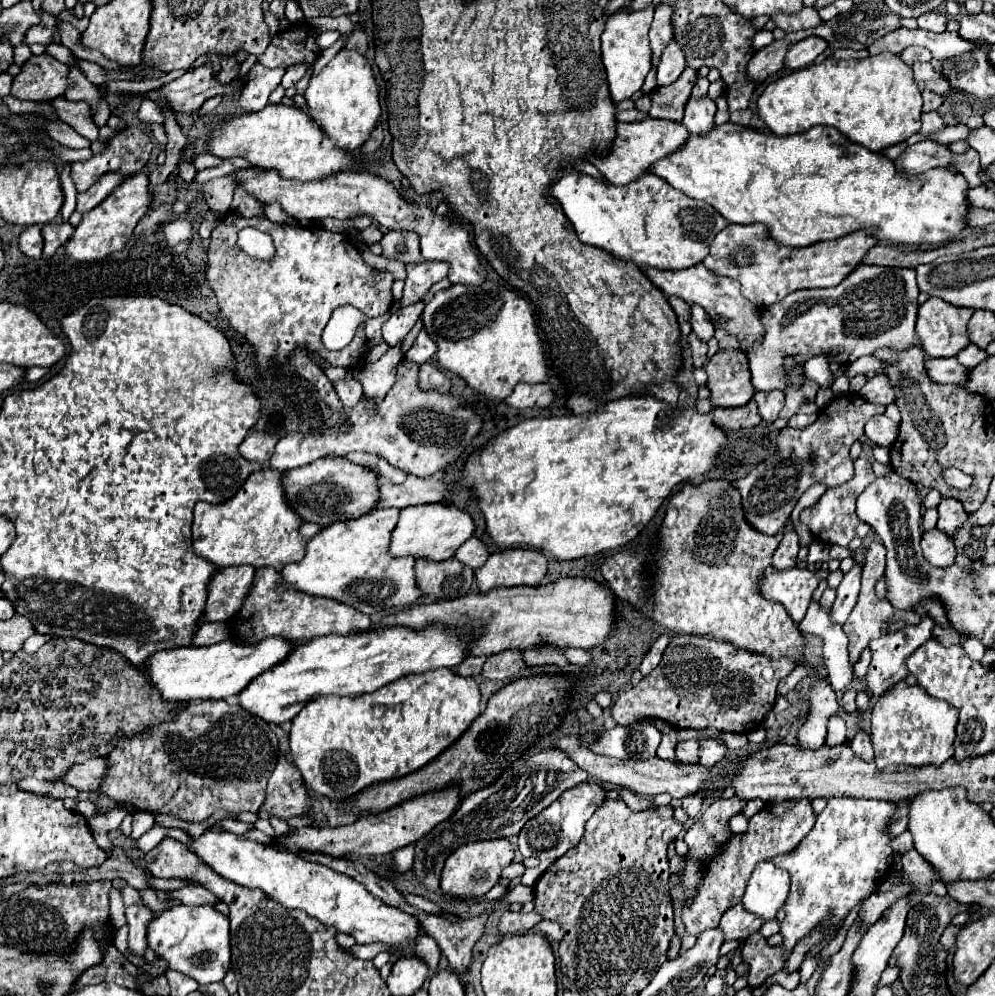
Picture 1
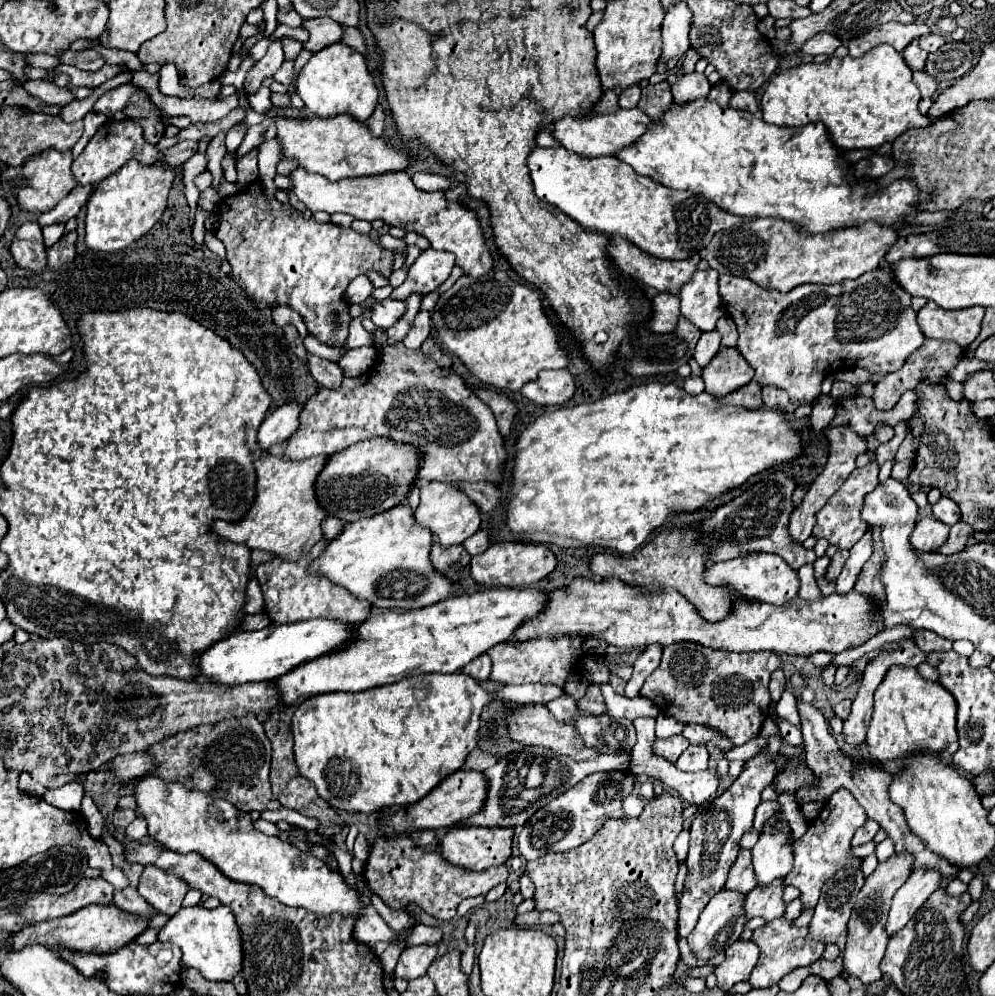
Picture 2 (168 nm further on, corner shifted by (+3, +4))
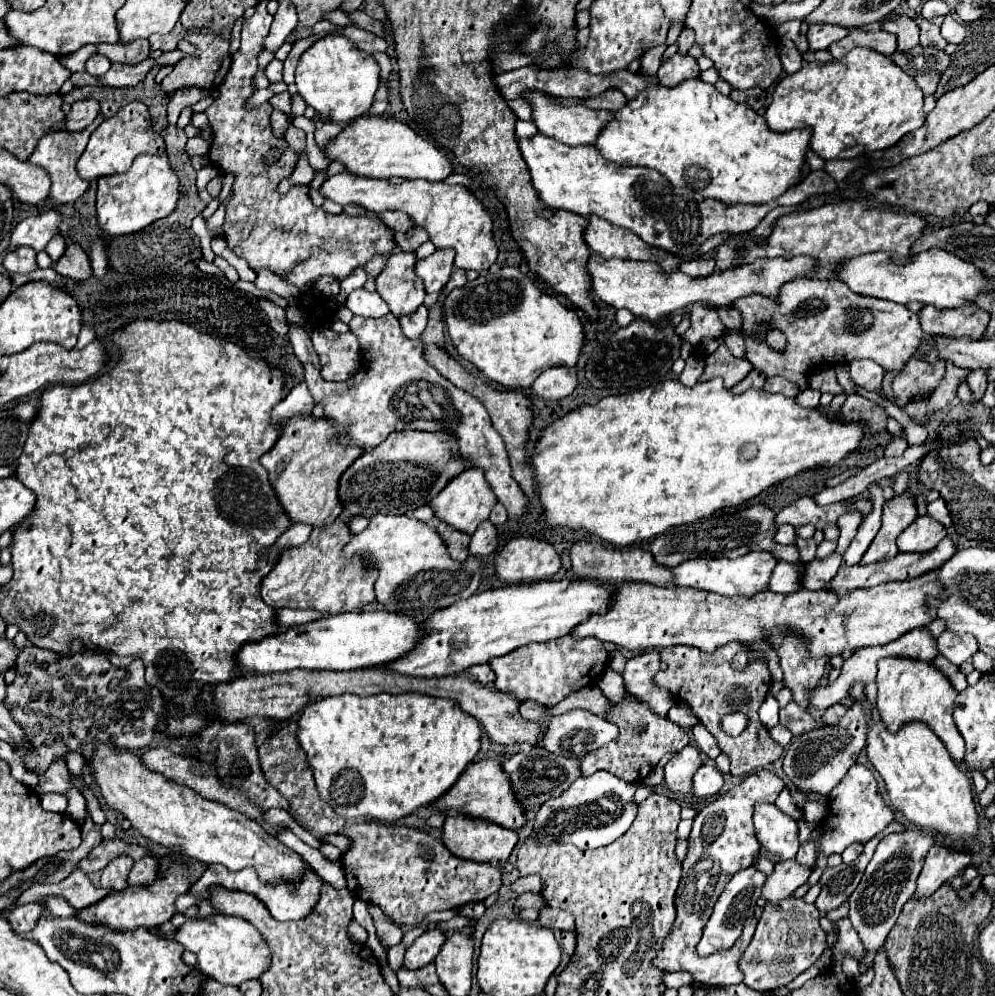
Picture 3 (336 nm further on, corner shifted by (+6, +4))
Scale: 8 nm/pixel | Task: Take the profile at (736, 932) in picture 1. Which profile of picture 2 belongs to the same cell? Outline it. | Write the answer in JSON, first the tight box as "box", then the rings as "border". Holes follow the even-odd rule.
{"box":[746,879,786,921],"border":[[[774,879],[770,885],[756,885],[754,891],[746,895],[746,917],[764,917],[766,921],[782,917],[786,909],[786,903],[782,901],[784,885],[784,879]]]}

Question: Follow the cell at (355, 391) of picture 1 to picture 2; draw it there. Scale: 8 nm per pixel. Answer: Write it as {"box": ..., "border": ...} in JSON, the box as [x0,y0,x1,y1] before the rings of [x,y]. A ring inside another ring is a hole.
{"box":[308,353,344,389],"border":[[[308,353],[308,367],[310,367],[312,377],[320,385],[330,387],[330,389],[340,387],[342,379],[344,379],[344,373],[342,373],[342,369],[336,363],[332,363],[328,359],[322,359],[318,355],[312,355],[312,353]]]}

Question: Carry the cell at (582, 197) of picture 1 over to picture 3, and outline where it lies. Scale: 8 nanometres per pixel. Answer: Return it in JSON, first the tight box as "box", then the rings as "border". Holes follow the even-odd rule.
{"box":[519,133,837,255],"border":[[[541,133],[531,139],[521,139],[519,149],[531,173],[531,183],[539,199],[551,209],[565,209],[581,217],[603,217],[613,225],[625,227],[639,235],[651,247],[675,255],[691,255],[717,233],[743,233],[755,229],[763,217],[777,205],[795,206],[811,195],[837,191],[835,179],[825,171],[811,171],[801,187],[784,193],[769,205],[725,205],[715,199],[705,199],[687,187],[671,187],[671,183],[655,169],[619,167],[605,161],[597,147],[569,147]]]}

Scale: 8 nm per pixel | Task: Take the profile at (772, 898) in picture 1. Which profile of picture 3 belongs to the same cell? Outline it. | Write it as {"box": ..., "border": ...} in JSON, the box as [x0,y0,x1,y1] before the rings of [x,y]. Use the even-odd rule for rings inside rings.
{"box":[753,803,799,861],"border":[[[757,803],[753,823],[755,835],[759,837],[759,845],[769,855],[779,857],[781,861],[795,859],[795,853],[799,849],[797,823],[789,815],[779,811],[775,805]]]}

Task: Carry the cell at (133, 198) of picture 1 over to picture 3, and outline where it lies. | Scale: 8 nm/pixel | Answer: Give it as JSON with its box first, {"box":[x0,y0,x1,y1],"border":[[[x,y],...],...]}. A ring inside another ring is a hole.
{"box":[97,155,179,239],"border":[[[139,155],[127,173],[107,175],[107,177],[99,179],[99,183],[97,183],[97,223],[99,223],[99,229],[103,231],[105,239],[137,233],[137,231],[145,229],[147,225],[151,225],[153,221],[167,217],[175,209],[177,197],[179,197],[179,179],[171,171],[167,155]]]}

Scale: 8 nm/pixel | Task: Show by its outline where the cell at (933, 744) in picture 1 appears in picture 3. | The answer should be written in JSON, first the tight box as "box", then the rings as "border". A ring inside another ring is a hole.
{"box":[877,657,965,761],"border":[[[905,657],[881,659],[879,673],[877,673],[877,687],[879,687],[877,709],[887,731],[899,731],[903,725],[911,721],[921,721],[935,735],[939,735],[939,739],[943,741],[943,745],[947,747],[949,755],[955,761],[963,759],[965,743],[953,721],[953,703],[955,703],[957,691],[935,665],[927,661],[905,659]]]}

